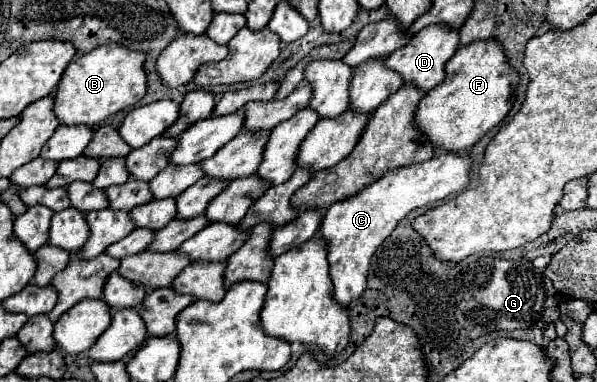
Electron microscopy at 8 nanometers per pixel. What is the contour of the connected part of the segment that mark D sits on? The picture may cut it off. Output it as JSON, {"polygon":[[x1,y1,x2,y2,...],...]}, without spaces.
{"polygon":[[429,26,429,28,413,34,411,40,403,48,395,50,385,60,385,68,397,72,401,76,403,84,415,86,421,92,429,92,437,84,443,82,445,62,455,54,457,46,459,46,459,30,449,30,447,26]]}

